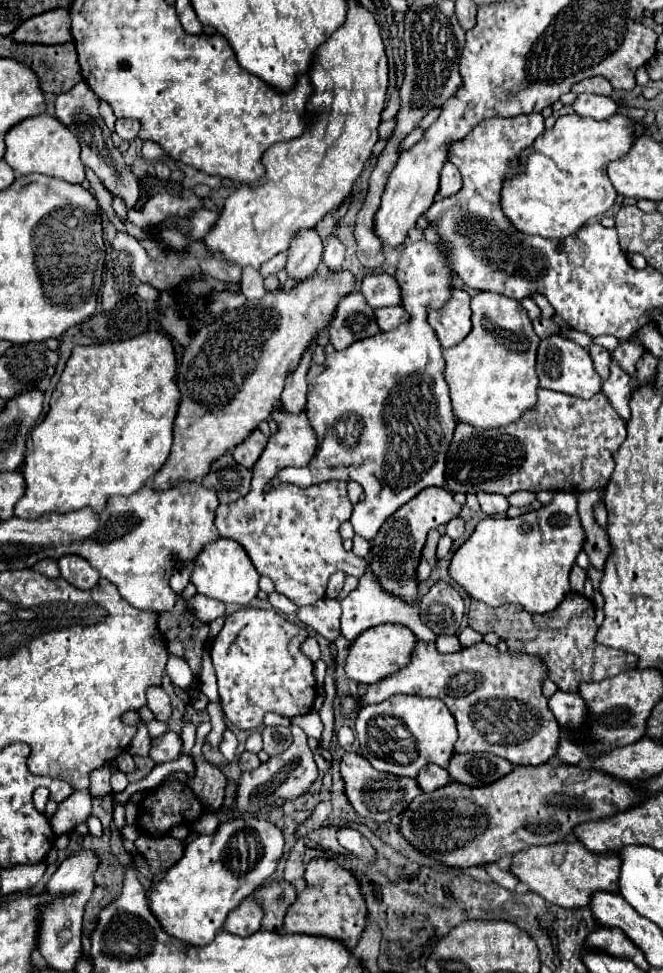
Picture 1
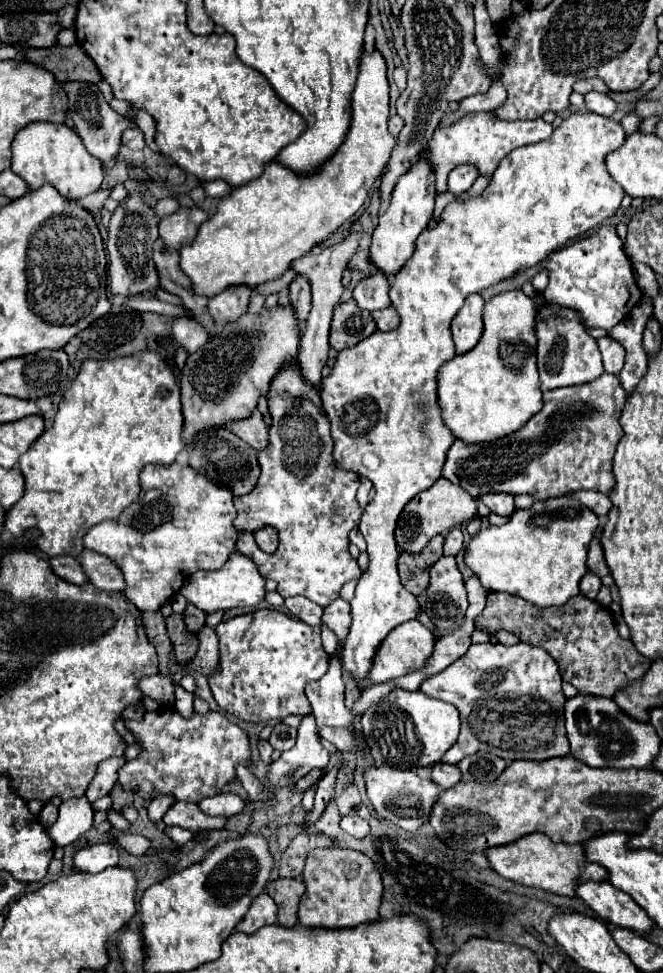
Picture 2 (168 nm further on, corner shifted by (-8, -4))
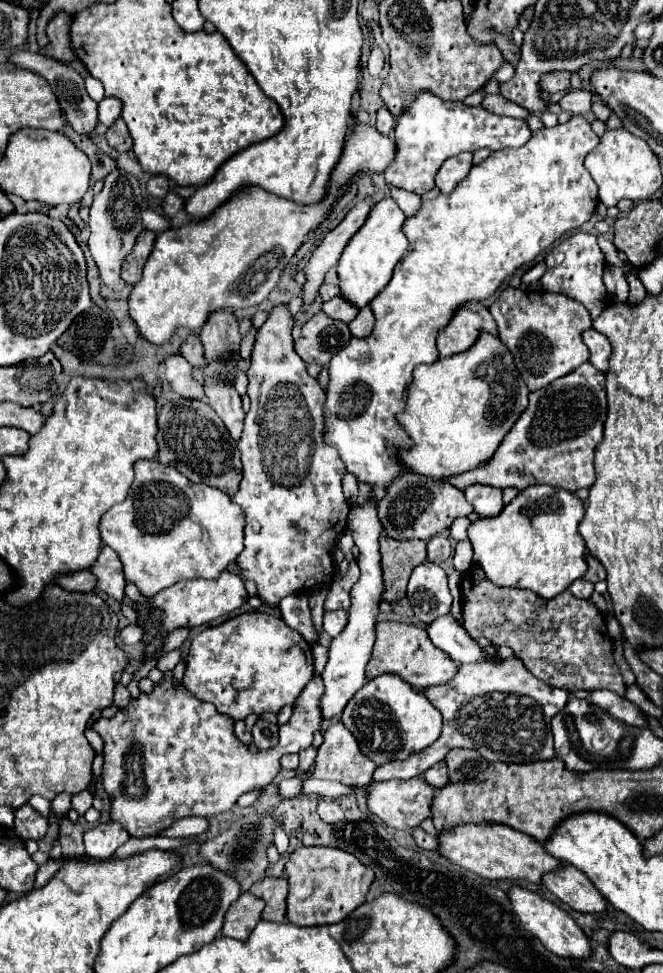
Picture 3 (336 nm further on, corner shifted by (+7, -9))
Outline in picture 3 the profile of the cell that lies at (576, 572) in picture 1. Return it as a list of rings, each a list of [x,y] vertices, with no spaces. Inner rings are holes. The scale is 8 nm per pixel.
[[[576,580],[576,582],[572,582],[570,586],[568,586],[568,590],[576,596],[576,598],[590,598],[592,596],[592,592],[594,592],[594,584],[592,582],[588,582],[588,580]]]

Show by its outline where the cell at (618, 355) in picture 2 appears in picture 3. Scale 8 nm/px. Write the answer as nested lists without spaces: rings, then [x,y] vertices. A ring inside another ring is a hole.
[[[588,328],[582,334],[582,340],[590,350],[590,362],[594,364],[594,368],[598,368],[602,372],[608,372],[608,358],[612,354],[612,346],[610,346],[608,338],[604,338],[604,334],[600,334],[598,330]]]

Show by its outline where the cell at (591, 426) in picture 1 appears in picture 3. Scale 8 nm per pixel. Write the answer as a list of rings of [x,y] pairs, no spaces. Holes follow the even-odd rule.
[[[584,362],[574,370],[574,374],[566,374],[564,378],[558,378],[552,382],[552,386],[546,386],[544,390],[530,392],[530,404],[524,410],[524,414],[518,418],[516,426],[506,434],[504,442],[500,444],[500,450],[492,456],[492,460],[472,472],[464,472],[460,476],[452,476],[448,482],[456,488],[464,490],[470,484],[490,484],[498,488],[514,486],[518,490],[524,490],[532,484],[550,484],[558,486],[570,492],[576,492],[578,488],[590,488],[596,480],[594,474],[594,450],[602,440],[604,420],[606,420],[606,374],[596,370],[590,362]]]

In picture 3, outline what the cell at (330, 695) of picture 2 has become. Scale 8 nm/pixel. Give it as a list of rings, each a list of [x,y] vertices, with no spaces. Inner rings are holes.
[[[164,672],[164,680],[156,684],[150,694],[140,694],[138,698],[130,700],[128,708],[118,710],[114,718],[100,718],[92,726],[104,740],[102,786],[110,796],[110,818],[122,824],[132,838],[148,838],[158,836],[180,818],[220,814],[230,810],[244,792],[264,790],[280,772],[280,758],[284,754],[300,752],[312,744],[312,734],[320,730],[322,722],[318,710],[322,692],[322,678],[314,674],[314,678],[296,698],[294,714],[280,730],[280,742],[268,750],[250,752],[248,746],[234,736],[234,720],[230,720],[226,714],[218,714],[212,704],[198,700],[188,692],[186,686],[176,684],[172,672]]]

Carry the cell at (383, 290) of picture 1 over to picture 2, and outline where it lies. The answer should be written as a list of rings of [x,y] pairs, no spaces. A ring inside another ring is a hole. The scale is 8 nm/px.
[[[375,273],[369,277],[363,277],[359,281],[359,285],[353,291],[353,297],[357,301],[357,305],[361,309],[367,311],[377,311],[377,309],[385,309],[389,307],[389,281],[387,275],[383,273]]]

